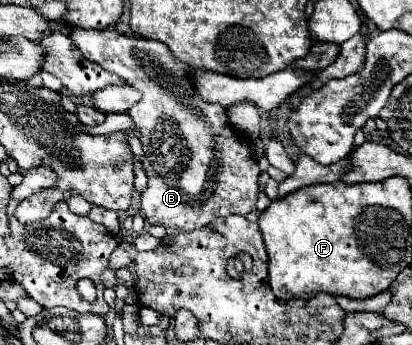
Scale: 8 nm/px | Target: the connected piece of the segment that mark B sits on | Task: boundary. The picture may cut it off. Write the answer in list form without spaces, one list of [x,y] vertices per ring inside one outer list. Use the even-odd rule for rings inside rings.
[[[114,27],[102,31],[74,29],[70,39],[90,61],[102,65],[110,73],[116,73],[118,77],[122,77],[130,85],[136,85],[142,91],[140,103],[136,103],[128,111],[128,115],[134,121],[134,127],[138,129],[144,147],[142,163],[148,175],[148,187],[142,193],[142,211],[150,225],[162,225],[170,231],[194,231],[208,225],[216,217],[246,215],[250,211],[256,211],[256,179],[260,175],[260,167],[252,155],[252,145],[248,141],[242,141],[240,133],[230,125],[226,107],[218,103],[208,103],[200,97],[192,81],[190,67],[176,59],[170,47],[160,41],[122,35]]]

